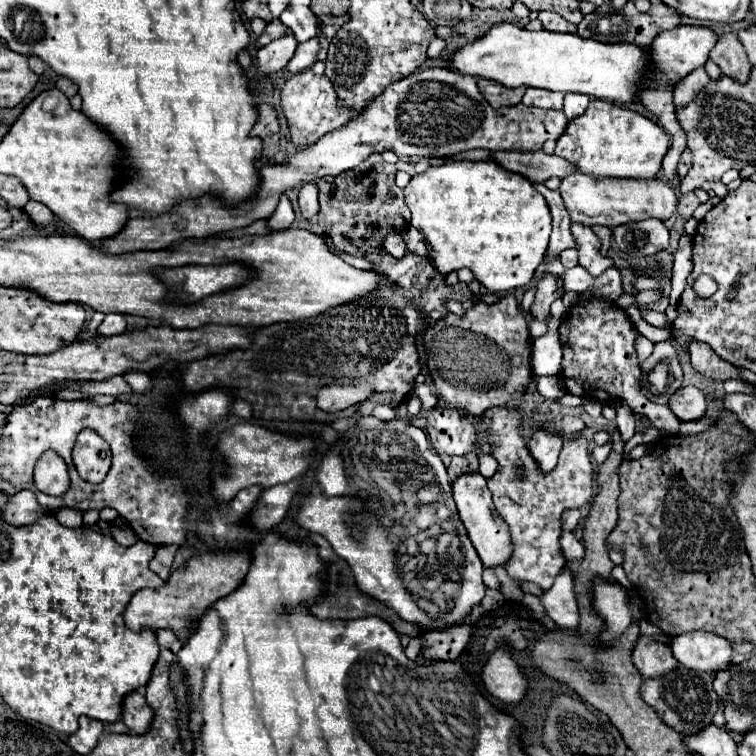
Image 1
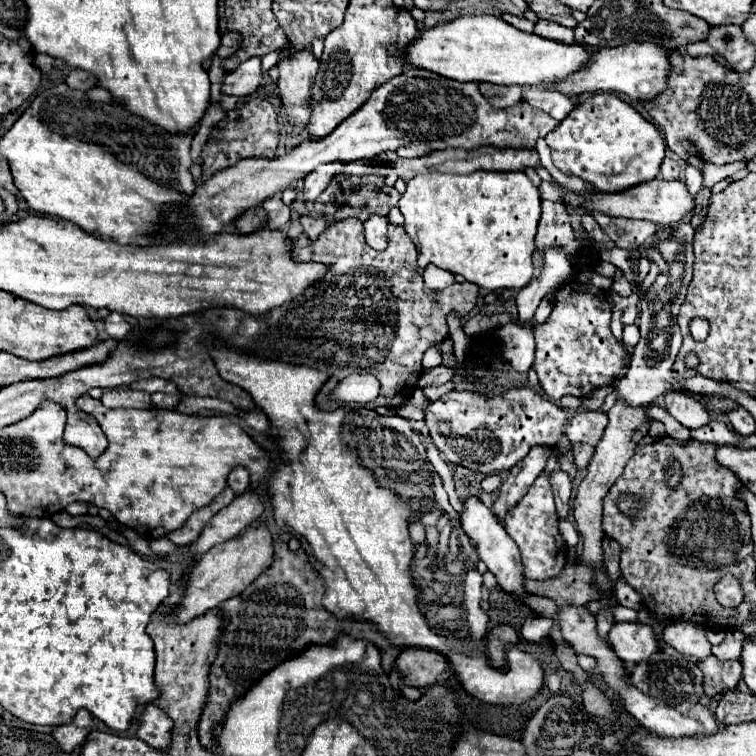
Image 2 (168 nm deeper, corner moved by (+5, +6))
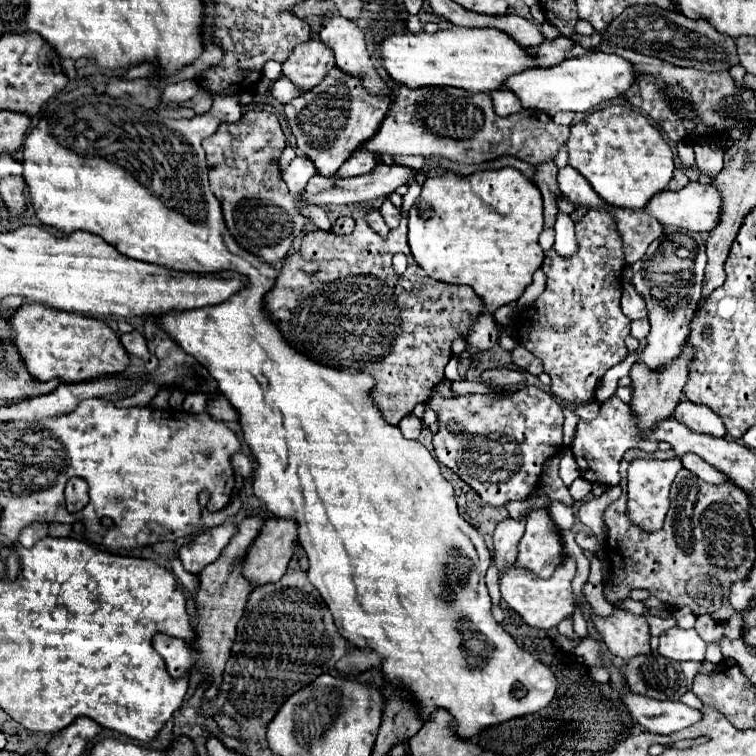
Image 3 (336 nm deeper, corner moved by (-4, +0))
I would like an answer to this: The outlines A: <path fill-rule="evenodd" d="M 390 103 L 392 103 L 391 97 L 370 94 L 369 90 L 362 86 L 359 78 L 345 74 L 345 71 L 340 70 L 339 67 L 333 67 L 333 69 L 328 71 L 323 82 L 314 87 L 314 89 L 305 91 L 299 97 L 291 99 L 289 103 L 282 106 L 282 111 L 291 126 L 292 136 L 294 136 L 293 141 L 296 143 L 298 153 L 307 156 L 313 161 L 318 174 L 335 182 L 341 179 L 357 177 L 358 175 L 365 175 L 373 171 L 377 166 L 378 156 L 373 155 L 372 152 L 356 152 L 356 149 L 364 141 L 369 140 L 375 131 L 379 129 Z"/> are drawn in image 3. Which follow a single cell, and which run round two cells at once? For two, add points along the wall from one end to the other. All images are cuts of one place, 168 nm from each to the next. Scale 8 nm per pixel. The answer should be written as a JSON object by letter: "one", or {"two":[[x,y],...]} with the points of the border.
{"A":{"two":[[355,152],[341,164],[329,177]]}}

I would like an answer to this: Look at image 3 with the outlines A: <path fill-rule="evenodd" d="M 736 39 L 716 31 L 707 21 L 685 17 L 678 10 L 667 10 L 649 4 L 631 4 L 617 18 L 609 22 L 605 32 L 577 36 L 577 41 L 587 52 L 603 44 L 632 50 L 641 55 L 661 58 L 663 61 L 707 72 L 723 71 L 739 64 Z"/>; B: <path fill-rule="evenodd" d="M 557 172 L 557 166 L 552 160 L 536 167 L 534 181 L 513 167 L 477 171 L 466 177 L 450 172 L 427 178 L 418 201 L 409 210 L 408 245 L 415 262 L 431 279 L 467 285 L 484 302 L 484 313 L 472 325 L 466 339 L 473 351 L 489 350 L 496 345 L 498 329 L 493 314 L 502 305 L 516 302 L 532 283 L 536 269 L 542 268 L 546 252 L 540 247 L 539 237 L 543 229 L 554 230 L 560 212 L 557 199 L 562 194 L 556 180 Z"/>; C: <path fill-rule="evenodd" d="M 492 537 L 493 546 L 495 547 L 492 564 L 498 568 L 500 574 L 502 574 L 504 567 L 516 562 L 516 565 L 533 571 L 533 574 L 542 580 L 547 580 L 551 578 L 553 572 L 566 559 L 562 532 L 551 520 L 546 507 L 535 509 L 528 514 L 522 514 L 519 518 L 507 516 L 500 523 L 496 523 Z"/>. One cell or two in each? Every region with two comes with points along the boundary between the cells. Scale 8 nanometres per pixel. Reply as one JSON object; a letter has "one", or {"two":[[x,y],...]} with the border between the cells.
{"A":"one","B":{"two":[[534,181],[542,196],[544,228]]},"C":{"two":[[527,514],[525,516],[524,531],[517,545],[516,561]]}}

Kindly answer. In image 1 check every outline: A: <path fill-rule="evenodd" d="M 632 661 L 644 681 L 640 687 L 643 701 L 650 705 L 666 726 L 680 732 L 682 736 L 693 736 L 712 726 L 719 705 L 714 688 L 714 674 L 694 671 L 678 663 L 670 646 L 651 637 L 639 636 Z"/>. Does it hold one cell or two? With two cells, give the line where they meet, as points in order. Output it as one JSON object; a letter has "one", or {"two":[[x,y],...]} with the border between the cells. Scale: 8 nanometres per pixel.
{"A":{"two":[[680,664],[660,676],[644,679]]}}

